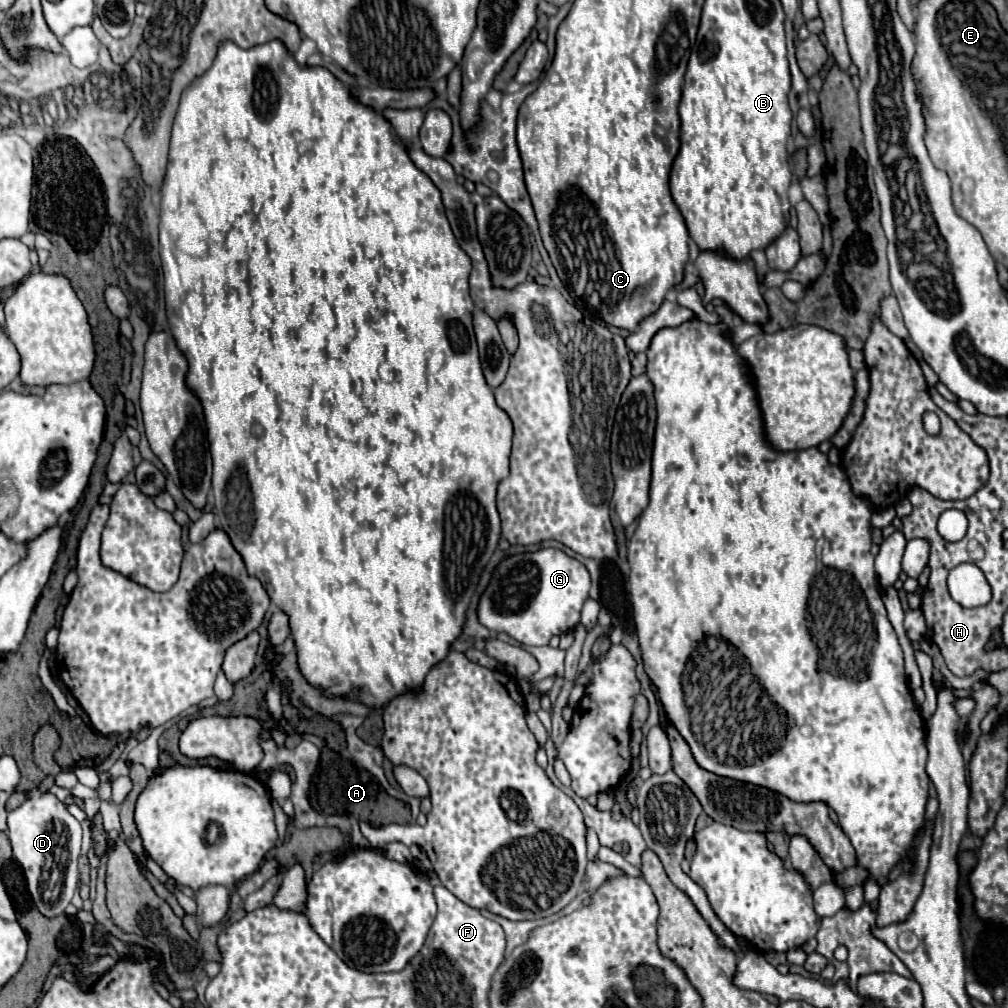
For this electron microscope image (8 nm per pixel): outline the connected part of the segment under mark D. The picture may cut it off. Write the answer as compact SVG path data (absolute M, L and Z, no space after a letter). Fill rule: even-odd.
M52 793L26 799L18 809L8 813L8 837L14 849L14 859L22 863L30 887L36 887L40 877L42 897L38 895L38 909L46 917L56 917L68 907L78 887L78 857L82 847L82 825L72 817L62 801Z

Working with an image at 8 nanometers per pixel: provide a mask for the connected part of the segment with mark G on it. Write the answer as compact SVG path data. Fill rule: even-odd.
M560 549L518 553L498 563L486 591L480 595L476 615L486 629L506 633L522 645L548 645L552 635L568 633L580 621L590 587L586 567Z

